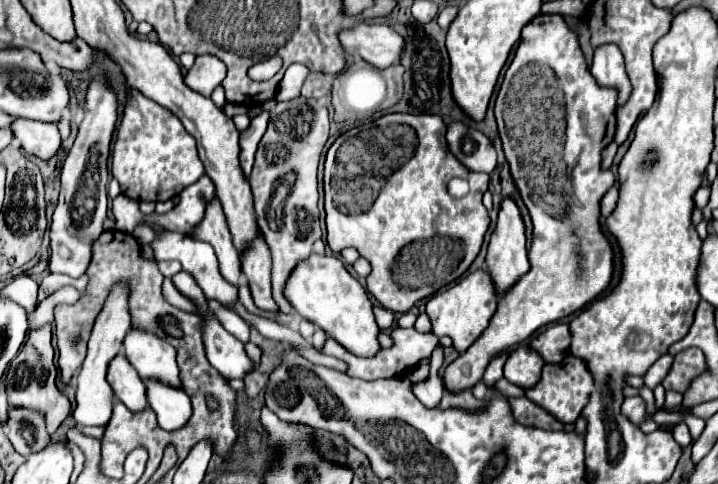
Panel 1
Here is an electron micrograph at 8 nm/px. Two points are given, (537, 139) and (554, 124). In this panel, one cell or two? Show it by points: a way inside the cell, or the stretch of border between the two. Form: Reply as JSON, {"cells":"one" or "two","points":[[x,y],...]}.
{"cells":"one","points":[[547,133]]}

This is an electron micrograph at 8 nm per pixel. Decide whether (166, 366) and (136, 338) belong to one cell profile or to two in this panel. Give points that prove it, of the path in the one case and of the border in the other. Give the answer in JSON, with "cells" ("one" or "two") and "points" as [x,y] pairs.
{"cells":"one","points":[[161,366]]}

